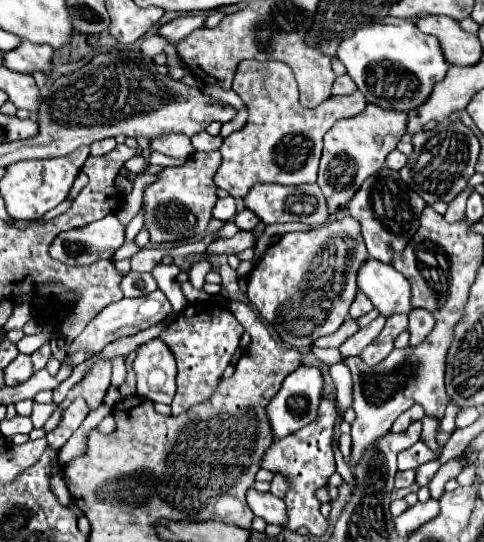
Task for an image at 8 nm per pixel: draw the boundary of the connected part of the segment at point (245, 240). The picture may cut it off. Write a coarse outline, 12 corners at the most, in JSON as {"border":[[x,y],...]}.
{"border":[[251,232],[213,240],[205,256],[237,254],[255,246]]}

